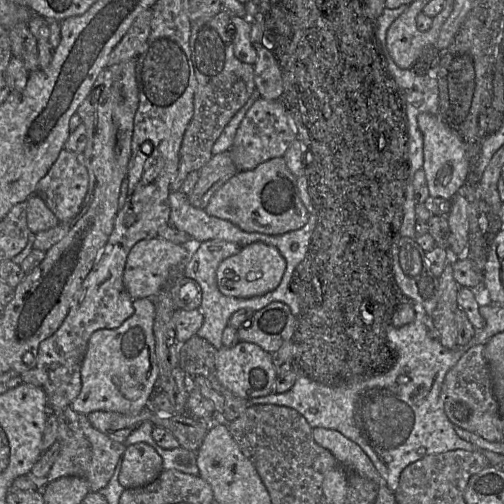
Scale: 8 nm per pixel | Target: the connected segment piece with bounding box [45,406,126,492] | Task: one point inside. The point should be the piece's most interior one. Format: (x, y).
(85, 452)

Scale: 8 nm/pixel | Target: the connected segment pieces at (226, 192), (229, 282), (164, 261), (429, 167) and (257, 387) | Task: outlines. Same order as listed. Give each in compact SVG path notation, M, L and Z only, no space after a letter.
M284 157L270 159L252 170L238 171L213 195L205 211L211 216L232 222L245 232L269 235L299 230L306 225L310 217L300 199L297 177L289 170Z
M262 242L241 248L240 252L223 260L217 268L217 285L220 292L235 298L261 296L275 290L286 269L286 261L279 250Z
M152 237L140 240L130 250L123 282L132 299L153 298L168 280L173 268L185 266L191 250L187 245L173 243L164 238Z
M422 113L418 126L423 135L423 166L429 196L451 200L466 183L470 175L470 164L459 135L444 124L437 114Z
M239 341L233 347L221 347L216 357L216 372L220 383L234 395L253 399L274 393L277 373L272 355L256 344Z

